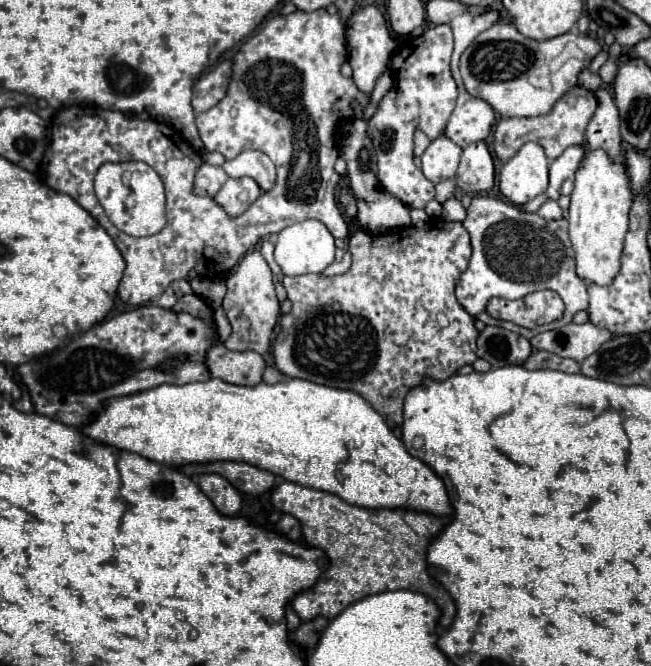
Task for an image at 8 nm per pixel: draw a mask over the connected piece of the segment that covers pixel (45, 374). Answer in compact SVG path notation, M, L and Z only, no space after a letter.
M144 304L96 324L78 338L72 338L62 350L54 350L18 366L18 372L30 390L32 404L38 414L58 420L66 426L80 428L92 418L94 412L102 408L102 400L110 396L134 394L156 388L160 384L188 384L210 380L206 352L214 346L218 338L220 336L214 318L196 318L188 312L174 312L156 304Z

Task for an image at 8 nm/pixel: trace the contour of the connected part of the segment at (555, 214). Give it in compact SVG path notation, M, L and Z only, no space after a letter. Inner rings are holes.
M546 200L540 208L538 208L538 212L536 212L538 216L542 216L542 218L546 218L546 220L556 220L556 218L562 218L562 210L560 210L560 206L556 204L556 200Z

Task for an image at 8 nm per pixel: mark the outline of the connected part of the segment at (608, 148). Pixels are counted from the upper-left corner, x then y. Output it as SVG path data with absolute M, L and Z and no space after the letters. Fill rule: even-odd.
M604 88L596 90L596 98L598 98L598 108L586 128L586 142L590 150L602 148L610 160L616 160L620 158L622 152L618 108L612 96Z

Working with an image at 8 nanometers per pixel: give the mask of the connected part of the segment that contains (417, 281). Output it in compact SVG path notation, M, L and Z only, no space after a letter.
M430 218L424 224L424 228L412 228L412 226L398 228L394 232L388 232L382 236L374 236L374 234L368 234L364 230L358 230L350 236L350 254L352 254L350 270L340 274L340 276L330 276L330 278L324 278L322 274L284 276L282 284L288 292L288 298L292 300L292 312L280 316L282 332L280 332L280 336L276 336L276 342L274 342L274 362L276 362L276 368L288 378L302 378L302 380L310 380L316 384L326 384L332 388L344 388L344 390L358 392L364 400L368 400L368 404L384 418L384 422L390 428L398 428L398 426L402 426L402 420L404 420L402 418L404 398L414 386L422 386L424 378L444 382L450 376L454 376L458 368L462 368L466 364L474 364L474 360L476 360L476 338L478 338L478 330L474 326L476 318L462 308L462 304L456 300L456 294L454 294L456 284L458 284L460 276L466 272L470 256L472 256L470 234L462 222L448 222L444 218Z

